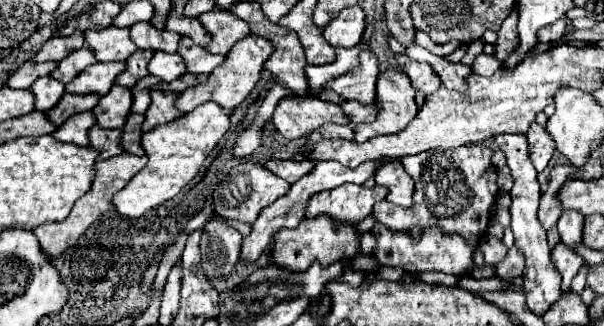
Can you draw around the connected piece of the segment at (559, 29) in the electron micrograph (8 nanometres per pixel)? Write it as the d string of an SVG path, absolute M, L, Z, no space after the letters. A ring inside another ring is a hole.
M565 16L559 18L555 24L545 26L545 30L541 30L541 42L559 42L565 34L565 26L567 26Z

